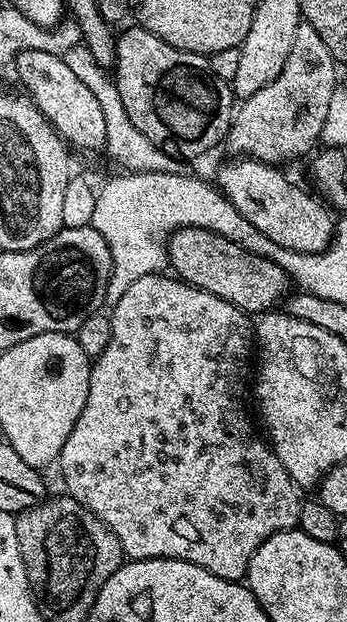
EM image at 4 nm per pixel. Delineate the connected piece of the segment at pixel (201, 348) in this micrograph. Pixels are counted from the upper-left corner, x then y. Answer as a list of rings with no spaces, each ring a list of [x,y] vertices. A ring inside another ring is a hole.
[[[155,273],[140,277],[140,281],[132,281],[132,286],[126,290],[124,297],[120,297],[120,301],[116,301],[116,305],[109,312],[110,324],[112,325],[112,333],[108,337],[108,345],[104,345],[104,353],[100,353],[90,364],[90,380],[88,381],[88,401],[84,401],[84,409],[80,413],[80,417],[76,421],[76,425],[72,429],[72,433],[68,433],[68,441],[64,441],[64,449],[58,454],[56,460],[57,466],[62,466],[62,479],[66,482],[65,494],[71,499],[75,499],[80,505],[84,505],[92,512],[100,521],[104,521],[104,525],[108,525],[108,529],[112,529],[112,533],[116,533],[116,537],[122,546],[123,556],[129,557],[131,560],[136,559],[179,559],[180,561],[188,561],[192,565],[200,565],[204,569],[208,569],[208,573],[212,573],[221,579],[233,579],[242,581],[246,578],[246,570],[252,561],[252,557],[256,553],[256,549],[260,549],[260,545],[264,545],[264,541],[268,541],[268,537],[272,537],[281,531],[289,531],[297,528],[298,518],[300,517],[300,509],[303,500],[298,499],[300,488],[294,483],[292,477],[289,476],[288,470],[281,464],[280,457],[276,457],[273,447],[261,434],[254,435],[254,427],[250,424],[250,415],[246,412],[246,399],[248,403],[248,383],[245,383],[246,370],[252,367],[252,323],[249,323],[247,312],[242,311],[236,305],[232,305],[228,301],[224,301],[220,297],[216,297],[212,293],[208,293],[199,287],[193,287],[190,283],[184,283],[177,277],[171,277],[169,274]]]

